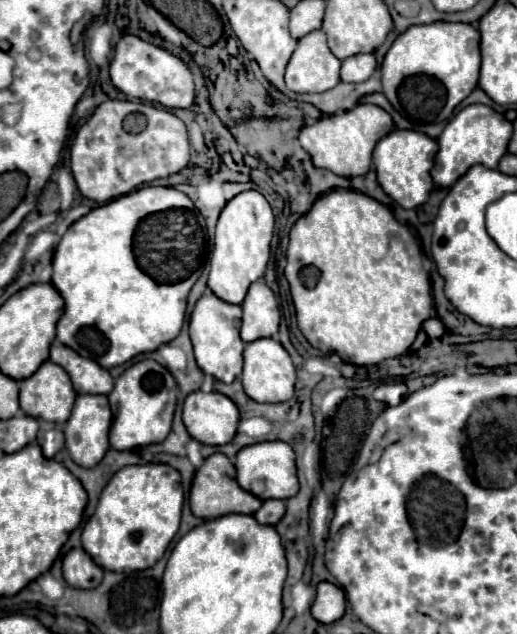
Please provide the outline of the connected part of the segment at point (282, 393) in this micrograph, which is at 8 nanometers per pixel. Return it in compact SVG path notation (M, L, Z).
M259 338L259 342L249 342L243 352L245 364L243 364L243 388L249 398L255 402L285 402L293 396L295 386L295 366L291 362L291 356L281 346L281 342L275 342L273 338Z

